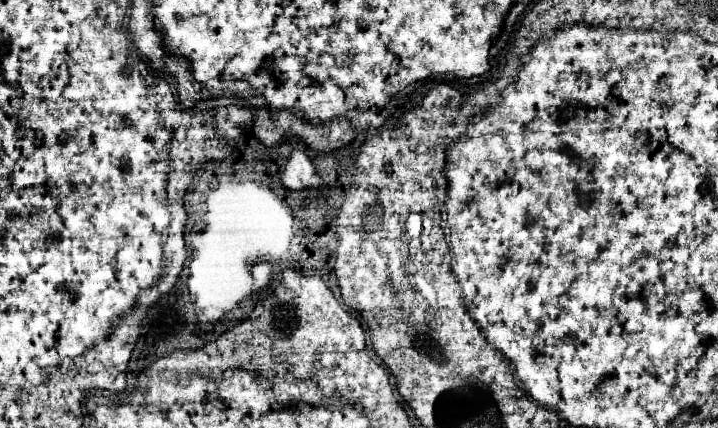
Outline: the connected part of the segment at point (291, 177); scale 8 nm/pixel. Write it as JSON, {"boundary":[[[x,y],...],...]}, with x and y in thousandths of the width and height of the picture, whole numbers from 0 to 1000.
{"boundary":[[[412,348],[404,362],[404,371],[398,376],[398,395],[393,404],[393,432],[401,442],[409,442],[409,446],[451,442],[454,437],[421,348]]]}

